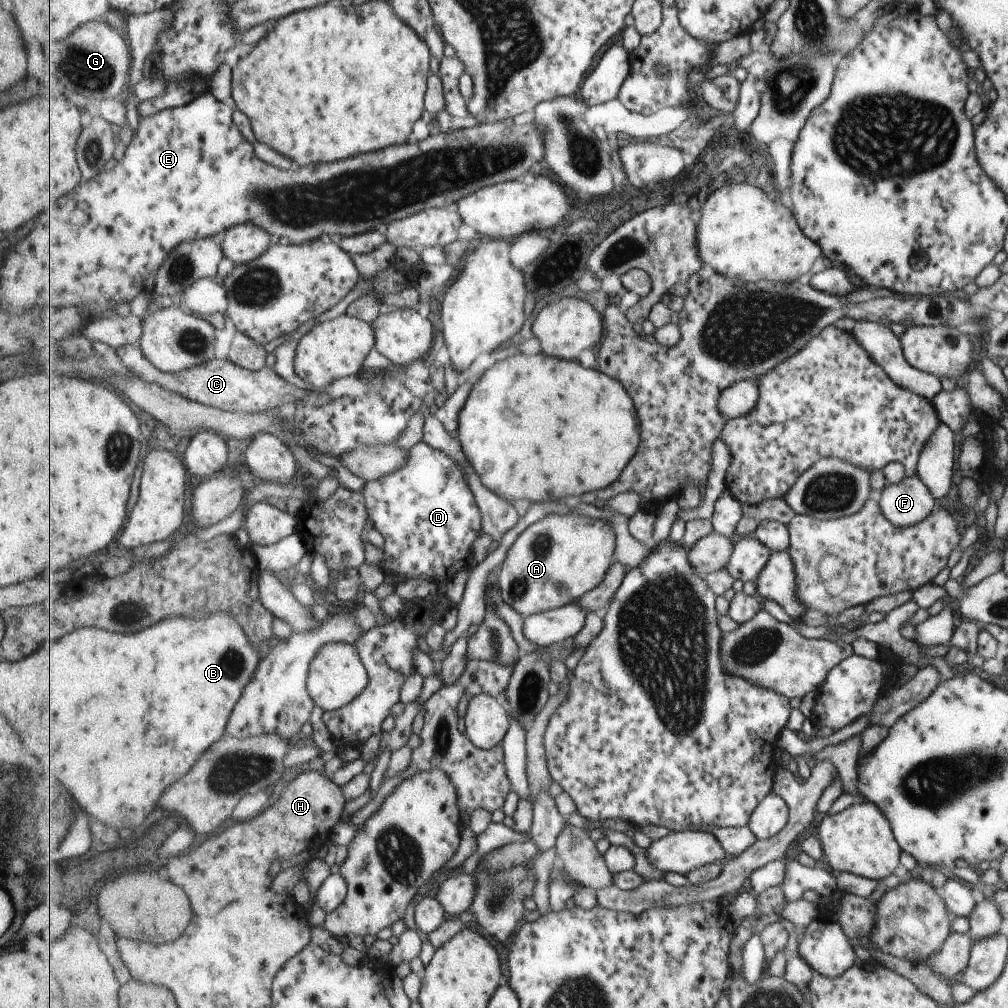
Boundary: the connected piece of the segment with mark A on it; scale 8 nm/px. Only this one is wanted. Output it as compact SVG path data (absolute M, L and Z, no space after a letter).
M549 513L534 522L509 549L505 562L498 566L498 585L503 600L510 604L519 614L531 615L561 608L577 603L588 592L597 588L606 578L610 568L615 564L617 536L614 526L606 518L567 513Z

